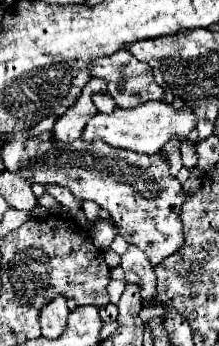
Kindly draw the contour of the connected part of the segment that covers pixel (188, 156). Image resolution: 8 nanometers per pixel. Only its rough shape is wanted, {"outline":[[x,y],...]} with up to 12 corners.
{"outline":[[190,140],[180,142],[184,166],[196,166],[196,144]]}

